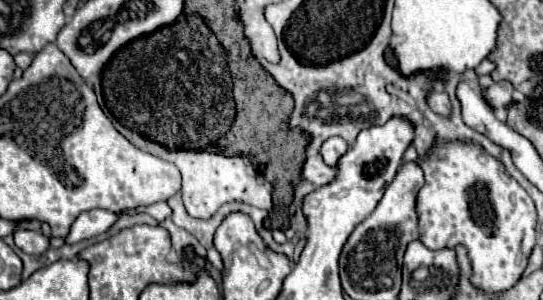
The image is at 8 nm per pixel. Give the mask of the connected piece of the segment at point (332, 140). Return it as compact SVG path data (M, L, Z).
M329 137L323 145L321 145L321 157L327 165L337 165L337 161L341 159L341 155L347 151L347 143L341 137Z

